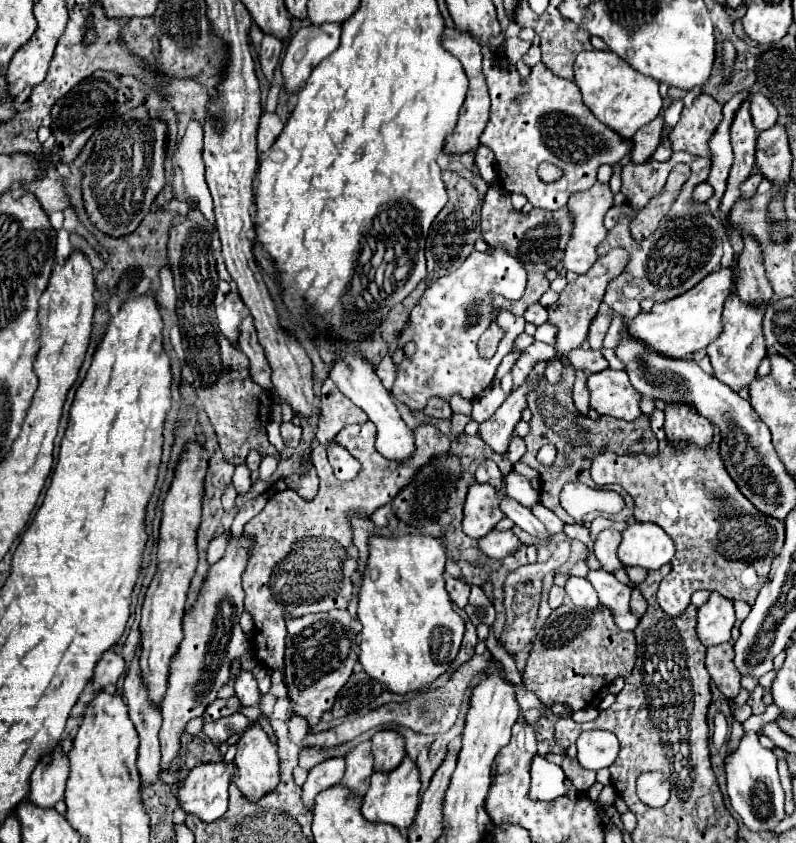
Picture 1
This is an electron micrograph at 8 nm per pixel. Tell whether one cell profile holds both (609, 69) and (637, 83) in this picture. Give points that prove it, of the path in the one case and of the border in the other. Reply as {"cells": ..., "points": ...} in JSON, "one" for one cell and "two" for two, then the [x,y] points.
{"cells":"one","points":[[622,81]]}

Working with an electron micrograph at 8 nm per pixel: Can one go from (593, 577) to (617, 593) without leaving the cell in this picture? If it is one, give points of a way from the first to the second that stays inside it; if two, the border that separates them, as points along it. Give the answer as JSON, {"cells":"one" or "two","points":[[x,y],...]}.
{"cells":"one","points":[[612,592]]}

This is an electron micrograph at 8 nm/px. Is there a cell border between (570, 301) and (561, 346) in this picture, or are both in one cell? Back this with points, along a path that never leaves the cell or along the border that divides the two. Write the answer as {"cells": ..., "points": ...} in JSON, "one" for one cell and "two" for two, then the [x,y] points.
{"cells":"one","points":[[564,327]]}

